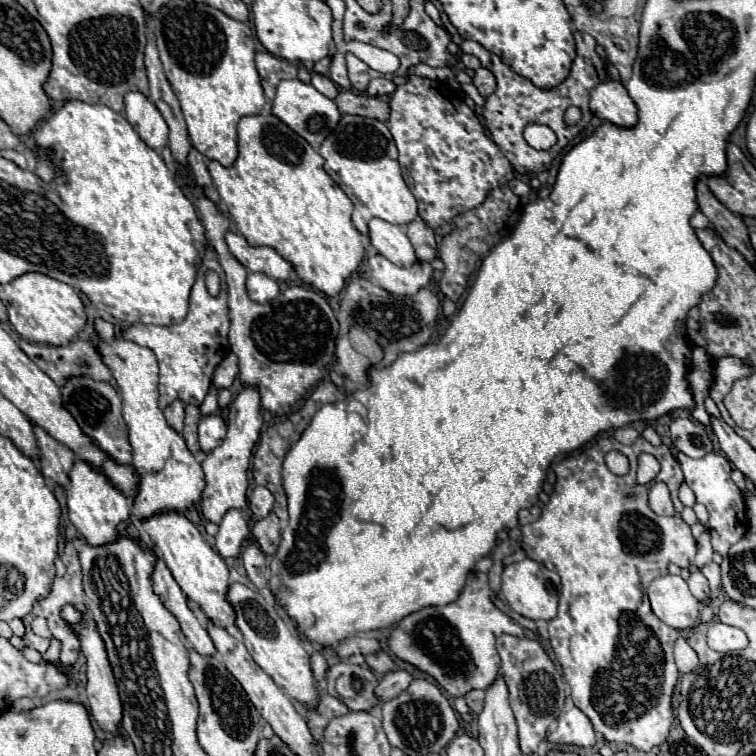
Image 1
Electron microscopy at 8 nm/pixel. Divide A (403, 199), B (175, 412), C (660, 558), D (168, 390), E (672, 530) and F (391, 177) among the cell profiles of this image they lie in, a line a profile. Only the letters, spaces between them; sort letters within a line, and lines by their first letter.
A F
B
C E
D

